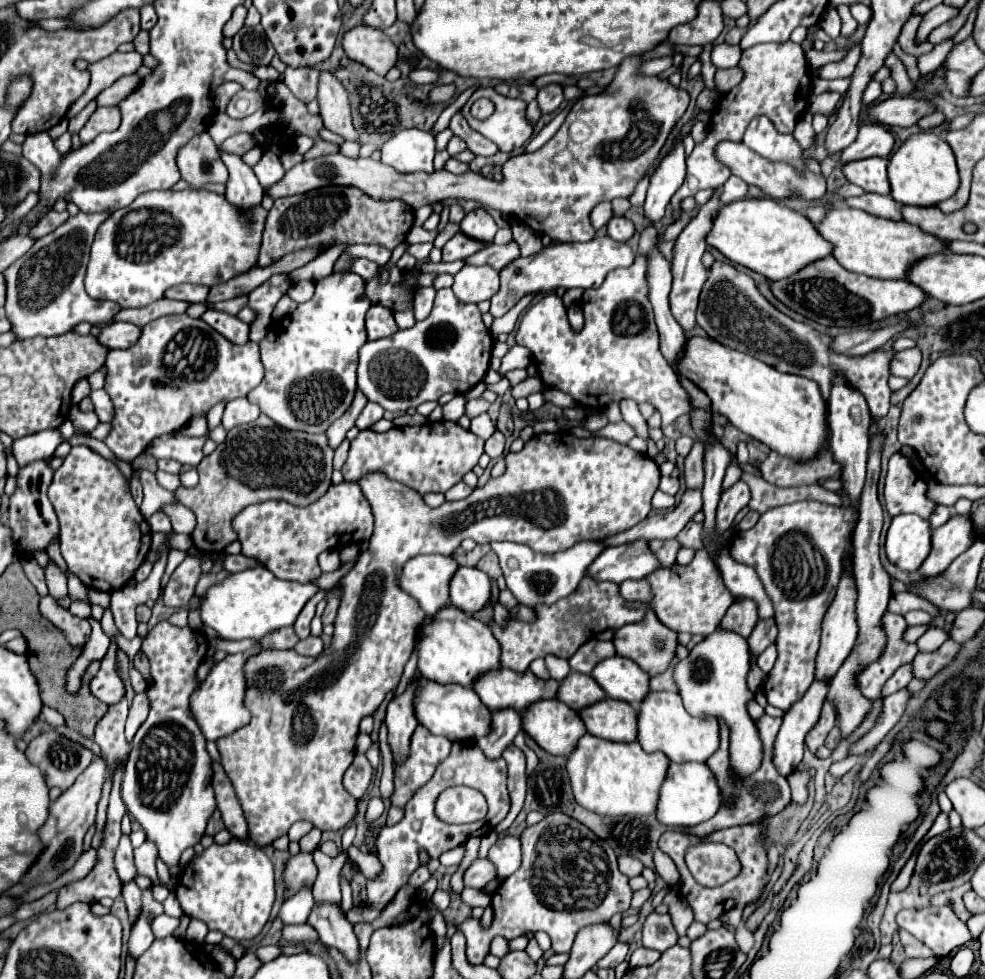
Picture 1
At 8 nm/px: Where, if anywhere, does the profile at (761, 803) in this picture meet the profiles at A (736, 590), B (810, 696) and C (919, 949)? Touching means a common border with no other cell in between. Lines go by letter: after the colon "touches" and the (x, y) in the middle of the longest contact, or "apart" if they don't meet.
A: apart
B: touches (773, 755)
C: apart

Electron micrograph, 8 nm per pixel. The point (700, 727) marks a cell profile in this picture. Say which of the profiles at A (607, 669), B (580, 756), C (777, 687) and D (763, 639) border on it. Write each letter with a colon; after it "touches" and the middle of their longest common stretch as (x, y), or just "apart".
A: touches (644, 698)
B: touches (653, 751)
C: apart
D: apart

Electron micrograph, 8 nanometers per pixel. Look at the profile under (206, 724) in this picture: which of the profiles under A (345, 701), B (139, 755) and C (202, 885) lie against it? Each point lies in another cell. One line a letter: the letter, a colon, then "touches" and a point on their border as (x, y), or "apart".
A: touches (243, 698)
B: touches (193, 715)
C: apart

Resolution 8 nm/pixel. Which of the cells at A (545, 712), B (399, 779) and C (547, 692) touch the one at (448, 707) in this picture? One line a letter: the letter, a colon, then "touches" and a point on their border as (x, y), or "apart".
A: apart
B: touches (435, 734)
C: touches (482, 701)

